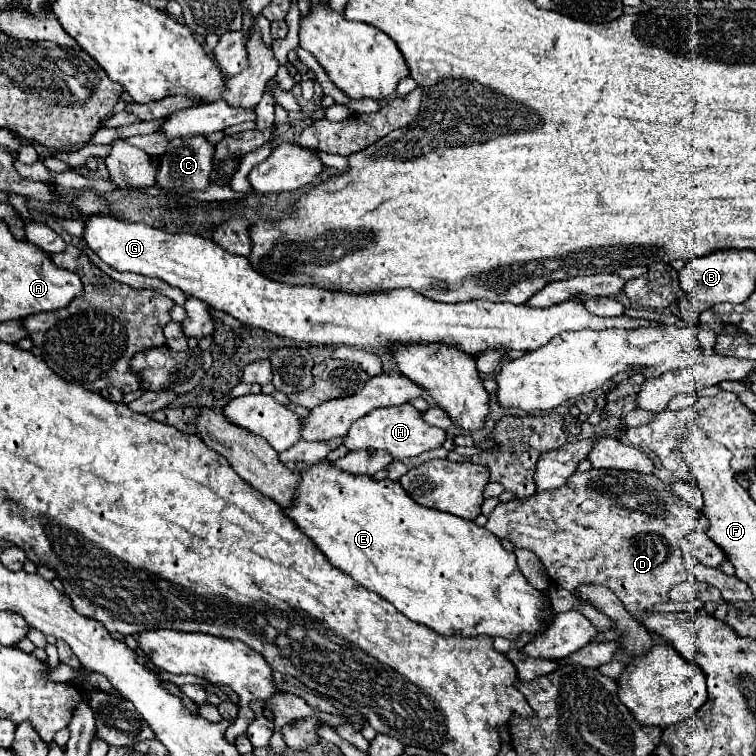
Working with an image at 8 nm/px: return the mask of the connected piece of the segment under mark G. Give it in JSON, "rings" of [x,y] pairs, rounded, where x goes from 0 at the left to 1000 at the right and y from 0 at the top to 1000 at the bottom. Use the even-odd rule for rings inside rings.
{"rings":[[[124,283],[111,288],[114,304],[111,304],[111,320],[132,339],[135,347],[148,352],[156,360],[180,360],[190,365],[214,368],[230,381],[238,381],[243,389],[257,392],[275,405],[286,410],[296,410],[315,421],[323,429],[333,429],[336,434],[347,434],[354,439],[362,439],[368,444],[378,444],[386,450],[407,452],[407,455],[426,455],[426,458],[474,458],[474,460],[519,460],[526,455],[590,455],[603,458],[606,463],[630,471],[648,460],[669,460],[669,463],[690,463],[701,466],[720,455],[725,455],[728,447],[738,444],[749,437],[796,437],[796,434],[854,434],[854,431],[870,431],[873,426],[857,423],[857,421],[833,421],[833,418],[812,418],[812,421],[796,421],[788,415],[780,415],[772,402],[765,397],[733,402],[725,407],[698,407],[698,405],[683,405],[675,399],[648,399],[648,397],[622,397],[608,402],[585,402],[574,399],[569,394],[561,394],[558,389],[548,386],[545,381],[529,381],[529,384],[513,384],[513,386],[487,386],[487,389],[463,389],[463,386],[439,386],[429,384],[413,376],[399,378],[384,378],[370,376],[349,368],[347,362],[336,360],[325,339],[304,336],[288,323],[283,323],[278,315],[267,315],[262,310],[243,310],[243,307],[217,307],[206,304],[201,299],[185,296],[185,294],[164,294],[143,283]]]}

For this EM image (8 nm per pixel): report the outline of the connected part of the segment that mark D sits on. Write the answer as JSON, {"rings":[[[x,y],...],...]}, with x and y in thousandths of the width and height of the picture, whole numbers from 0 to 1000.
{"rings":[[[786,619],[778,622],[778,624],[759,624],[759,627],[751,632],[749,643],[743,643],[743,646],[738,646],[738,648],[709,651],[706,656],[701,656],[701,659],[696,659],[696,661],[661,664],[661,667],[651,675],[651,680],[648,680],[646,690],[643,690],[643,698],[646,698],[651,706],[656,706],[659,712],[672,712],[680,722],[696,725],[696,728],[706,730],[706,733],[714,738],[714,743],[720,746],[725,762],[728,762],[738,775],[743,775],[743,778],[759,783],[762,775],[767,775],[767,772],[796,772],[796,775],[807,778],[807,780],[823,794],[823,799],[828,802],[828,807],[831,807],[839,817],[844,817],[849,807],[857,807],[857,804],[862,804],[862,802],[868,802],[868,799],[884,796],[884,780],[886,780],[892,772],[899,772],[899,770],[907,767],[907,749],[905,749],[905,743],[902,743],[899,714],[907,712],[907,709],[918,701],[918,696],[921,696],[921,675],[913,672],[902,659],[892,656],[892,653],[889,653],[889,646],[886,646],[884,640],[878,640],[873,632],[868,632],[865,627],[825,624],[825,622],[786,622]]]}

